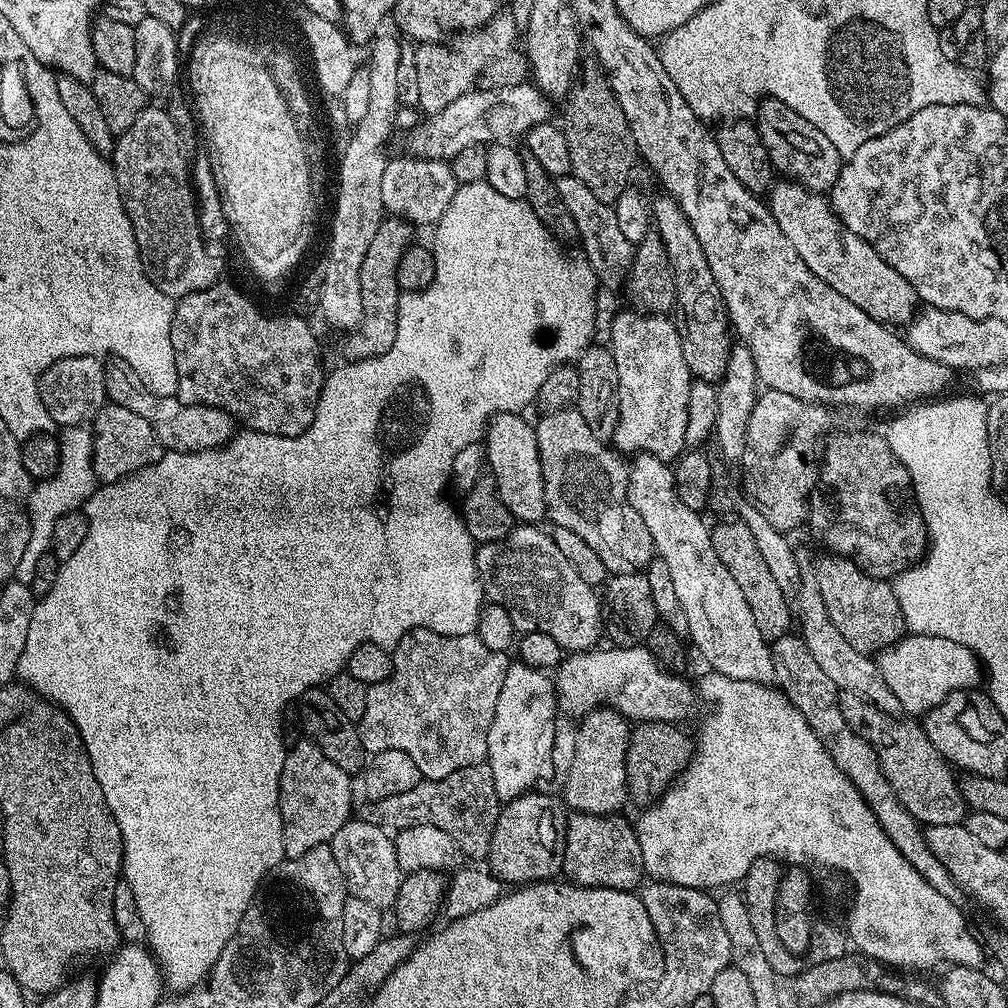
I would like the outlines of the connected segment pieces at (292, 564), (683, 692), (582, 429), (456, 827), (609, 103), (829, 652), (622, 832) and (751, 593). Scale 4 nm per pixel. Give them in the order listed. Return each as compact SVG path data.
M483 179L478 182L461 184L457 187L454 198L450 198L450 206L446 206L446 214L437 220L434 225L436 233L432 236L430 249L434 256L434 282L426 286L421 292L401 292L398 302L398 334L394 334L394 346L386 350L386 354L366 358L355 362L348 362L345 368L336 368L327 373L322 386L322 394L318 398L316 413L312 419L312 424L302 433L301 436L275 436L265 432L253 432L251 430L240 430L233 435L232 439L210 452L170 452L165 451L160 460L130 473L112 483L101 483L96 491L92 493L83 506L83 513L88 517L88 529L86 530L86 542L70 554L60 565L58 579L54 582L50 594L37 599L36 609L30 618L30 630L26 633L26 646L22 646L22 658L18 658L16 676L23 683L27 684L33 692L43 696L45 700L52 701L58 708L63 708L69 718L74 722L74 726L80 731L80 737L84 743L86 754L92 763L94 778L98 778L98 786L102 786L102 794L106 798L106 806L110 814L114 814L114 822L118 822L118 830L122 834L124 843L124 866L122 869L123 883L130 886L134 894L134 902L138 906L138 914L142 914L142 922L146 922L148 931L147 947L152 947L152 952L156 955L158 963L164 967L164 980L169 984L171 991L176 994L184 994L195 989L212 971L213 966L218 962L222 950L230 943L236 932L240 928L242 918L250 906L250 902L260 889L260 884L286 858L284 855L284 843L282 842L282 814L280 813L280 775L284 759L288 757L288 748L284 739L284 718L288 703L299 701L300 695L311 688L321 687L333 676L341 675L342 669L347 665L350 654L358 650L358 646L363 644L373 644L386 648L386 642L394 636L394 630L386 630L386 618L398 622L404 620L404 610L406 610L406 598L404 592L424 592L424 574L478 574L476 569L477 545L470 538L470 534L464 525L463 515L454 505L448 501L448 496L444 491L449 491L451 481L451 466L459 450L466 446L477 443L483 437L489 420L499 412L519 412L525 411L524 407L531 405L536 399L538 390L542 387L542 382L550 378L554 369L562 364L575 361L585 348L593 343L592 335L596 332L596 290L598 291L597 278L594 270L583 258L575 260L572 256L567 256L563 252L561 241L553 236L552 231L534 214L534 210L528 205L527 199L515 200L506 198L503 194L498 194L494 186L490 186L488 181Z
M597 646L587 652L574 652L565 655L560 661L560 667L555 669L554 683L556 685L556 706L565 717L583 718L595 708L605 706L621 712L629 722L666 722L676 724L684 722L688 715L698 705L698 692L683 679L683 675L669 670L650 654L646 646L635 648L617 648L615 646Z
M575 407L558 410L557 412L546 412L539 419L540 421L535 421L534 427L536 429L536 445L538 446L538 454L540 455L540 465L542 466L542 482L544 483L544 503L546 505L547 519L549 521L552 519L553 521L551 523L557 528L574 530L574 534L578 534L578 538L583 538L588 545L594 546L598 558L602 558L602 562L608 568L609 573L638 572L647 569L648 563L654 559L652 539L650 538L650 530L646 530L646 522L642 522L638 510L634 510L634 506L630 506L630 502L628 501L628 473L626 471L626 464L620 461L623 459L605 441L594 438L594 434L590 430L586 418L582 418L582 414Z
M486 762L466 766L462 770L454 770L454 774L446 774L441 780L421 779L414 790L406 790L406 794L394 794L367 805L369 808L359 809L359 819L374 822L385 830L399 830L429 824L438 826L438 830L446 830L450 838L456 840L456 847L465 857L473 856L473 861L487 861L490 850L490 838L494 834L494 826L498 822L498 814L502 801L494 790L494 774Z
M595 62L585 63L572 82L564 108L562 127L570 146L571 175L586 184L587 189L602 202L615 205L618 197L630 187L632 167L638 164L636 143L630 134L630 122L610 90L610 81L603 68Z
M808 570L803 573L798 585L800 591L800 608L798 604L798 632L805 646L814 654L814 662L829 676L841 692L858 694L869 704L880 708L889 714L900 712L900 703L894 694L890 694L890 686L886 686L886 678L882 678L879 663L871 655L854 650L838 630L834 630L834 622L830 622L830 614L826 614L826 606L822 602L822 594L818 594L815 571Z
M572 812L566 826L566 854L563 875L582 888L609 888L636 892L645 883L642 846L638 846L633 821L624 814L599 816Z
M724 518L721 524L712 524L712 545L714 554L722 558L722 566L730 570L734 582L738 582L742 594L746 594L746 602L750 602L750 610L754 614L754 622L762 633L762 638L768 641L777 640L789 635L794 628L794 608L788 605L789 593L778 586L774 574L770 574L762 554L758 551L758 542L754 542L754 534L750 534L750 526L744 524L740 518Z

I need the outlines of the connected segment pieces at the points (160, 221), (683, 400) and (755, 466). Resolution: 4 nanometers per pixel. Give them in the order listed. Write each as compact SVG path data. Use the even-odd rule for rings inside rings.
M145 107L130 130L119 133L110 153L116 172L124 213L134 226L144 273L162 290L162 294L179 298L209 288L221 279L220 264L212 260L200 233L200 212L192 193L192 176L188 173L188 156L181 153L170 114L163 107Z
M627 311L612 320L610 347L618 370L618 403L611 443L620 454L647 454L672 462L686 448L688 395L694 379L682 358L680 330L677 321L667 315Z
M764 388L757 395L756 405L746 426L744 452L738 467L744 475L742 492L760 513L785 534L792 534L808 515L810 489L814 484L814 468L808 465L808 456L821 451L820 431L832 424L832 416L823 404L813 404L782 394L782 390Z

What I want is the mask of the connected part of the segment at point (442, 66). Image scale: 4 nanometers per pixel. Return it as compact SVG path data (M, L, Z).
M501 14L494 17L484 27L469 31L453 48L443 48L440 42L424 42L416 48L416 65L418 66L419 107L431 114L438 110L446 110L454 98L462 98L462 94L473 91L480 79L480 72L498 54L513 51L518 29L511 15Z

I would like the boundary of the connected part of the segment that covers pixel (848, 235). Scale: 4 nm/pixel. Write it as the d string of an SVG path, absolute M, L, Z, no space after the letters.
M784 178L773 183L766 203L772 210L774 222L778 222L778 230L786 234L798 258L802 258L802 262L806 262L810 271L818 274L826 286L834 286L842 298L850 298L858 310L889 326L907 325L916 315L918 297L914 286L910 286L910 282L902 278L902 274L898 274L898 270L894 270L894 266L890 266L890 262L886 262L870 242L858 238L854 230L843 224L827 195L812 192Z

